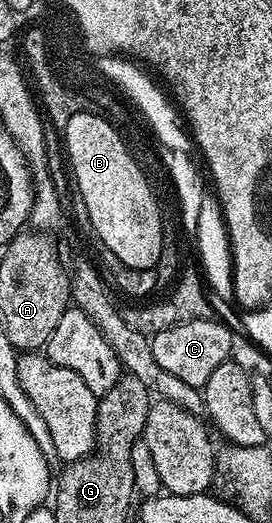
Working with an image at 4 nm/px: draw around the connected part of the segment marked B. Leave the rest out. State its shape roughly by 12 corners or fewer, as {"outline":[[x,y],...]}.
{"outline":[[73,118],[62,137],[96,237],[155,270],[166,222],[116,134]]}

